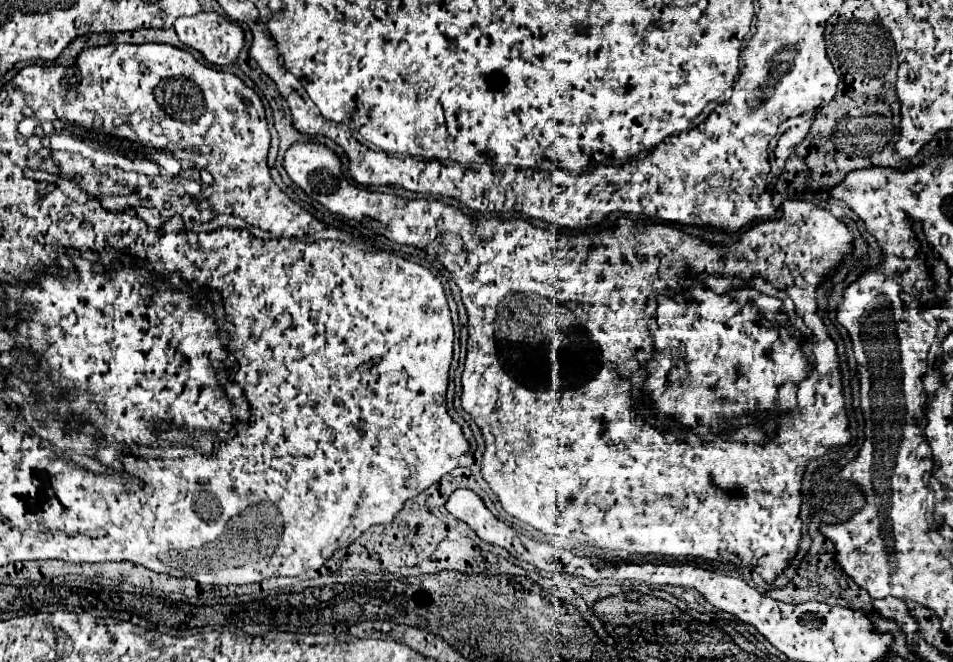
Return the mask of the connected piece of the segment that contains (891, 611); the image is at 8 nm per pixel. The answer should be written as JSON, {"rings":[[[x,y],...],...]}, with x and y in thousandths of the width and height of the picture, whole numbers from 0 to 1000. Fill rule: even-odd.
{"rings":[[[932,900],[932,903],[925,903],[925,906],[917,906],[917,921],[923,931],[928,931],[928,934],[940,937],[946,946],[946,952],[951,955],[953,973],[959,976],[959,964],[961,964],[961,955],[963,955],[963,937],[955,927],[955,921],[951,918],[949,906],[938,903],[938,900]]]}

